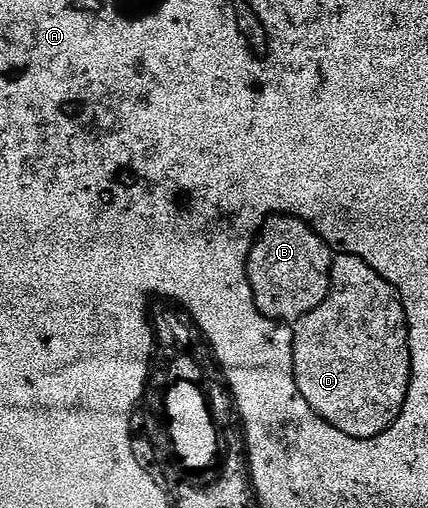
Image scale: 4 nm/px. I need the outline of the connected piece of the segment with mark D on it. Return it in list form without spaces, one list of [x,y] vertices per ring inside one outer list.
[[[336,253],[331,260],[331,287],[325,300],[317,308],[313,308],[313,312],[301,316],[298,322],[294,323],[293,368],[295,369],[297,388],[301,388],[301,396],[305,396],[305,400],[309,400],[309,408],[313,408],[313,412],[317,412],[317,416],[321,416],[326,422],[333,424],[333,428],[345,432],[345,436],[354,438],[375,438],[378,434],[384,434],[399,419],[399,414],[403,411],[403,405],[407,399],[407,389],[411,383],[411,353],[407,335],[407,317],[403,311],[399,293],[381,275],[373,272],[373,268],[369,268],[369,264],[365,264],[365,260],[352,254]]]

